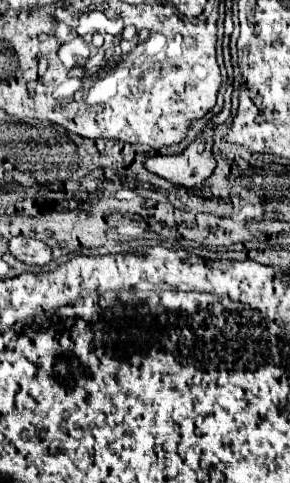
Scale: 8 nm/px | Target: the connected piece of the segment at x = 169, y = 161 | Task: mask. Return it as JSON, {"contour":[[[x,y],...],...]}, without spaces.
{"contour":[[[208,126],[182,154],[178,156],[152,156],[146,160],[144,168],[174,186],[196,188],[200,186],[216,168],[212,152],[212,128]]]}

